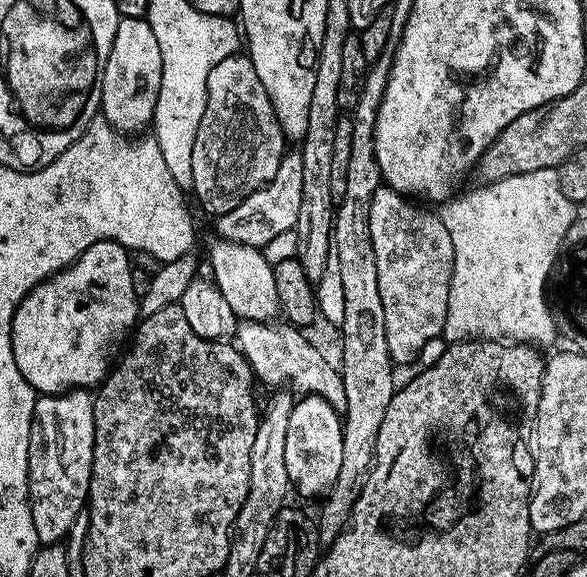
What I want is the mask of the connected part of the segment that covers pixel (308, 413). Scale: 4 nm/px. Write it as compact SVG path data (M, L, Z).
M306 394L295 403L288 418L284 445L284 466L288 468L288 478L295 493L318 497L329 493L336 482L336 474L340 474L340 461L344 454L342 421L343 417L319 396Z

